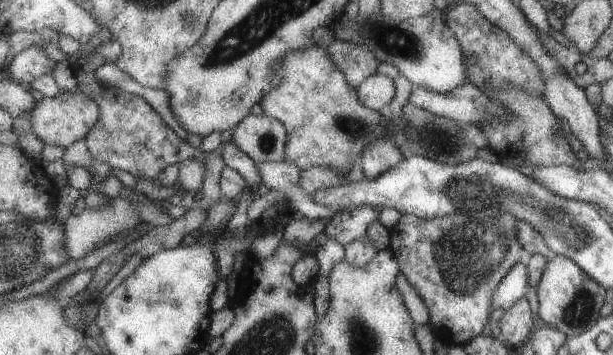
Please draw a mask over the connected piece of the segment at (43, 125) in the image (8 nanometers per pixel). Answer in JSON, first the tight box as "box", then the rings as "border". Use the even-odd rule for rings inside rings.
{"box":[31,88,102,149],"border":[[[79,88],[64,90],[55,97],[44,97],[37,102],[37,108],[31,113],[31,126],[39,140],[46,146],[57,146],[65,149],[73,144],[86,140],[102,120],[102,109],[97,101],[89,97]]]}

